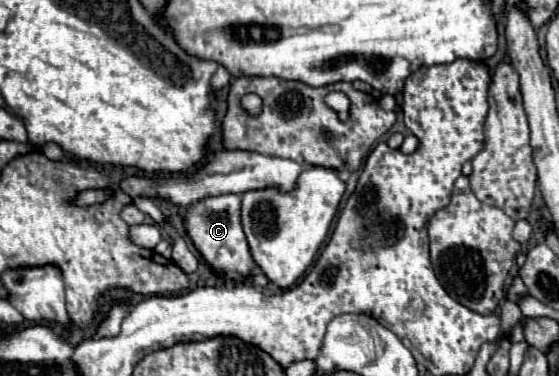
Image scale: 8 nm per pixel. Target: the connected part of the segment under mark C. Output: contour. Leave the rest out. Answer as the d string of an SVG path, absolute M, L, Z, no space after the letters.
M220 194L220 196L208 196L204 200L198 200L196 204L188 206L184 226L196 250L202 254L204 262L214 272L224 274L230 282L242 282L252 274L256 262L252 260L246 236L242 232L238 194Z

